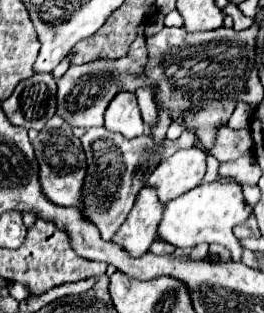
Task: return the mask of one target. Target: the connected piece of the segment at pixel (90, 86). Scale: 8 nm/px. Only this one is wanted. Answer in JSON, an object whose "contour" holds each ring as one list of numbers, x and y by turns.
{"contour":[[135,39,129,53,119,59,97,59,89,61,85,65,71,65,69,71,57,81,59,93,57,93,57,115,61,115,71,127,101,127,103,125,103,113,109,105,109,99,121,91,135,93,137,89,149,87,155,91,157,83,145,75,145,63,147,63,147,47,145,39]]}

